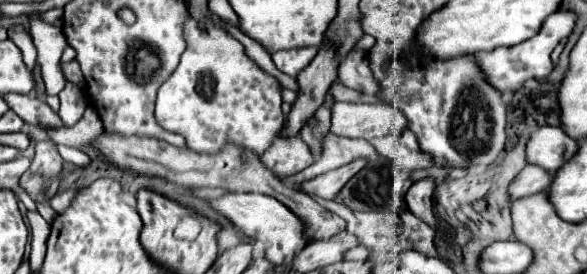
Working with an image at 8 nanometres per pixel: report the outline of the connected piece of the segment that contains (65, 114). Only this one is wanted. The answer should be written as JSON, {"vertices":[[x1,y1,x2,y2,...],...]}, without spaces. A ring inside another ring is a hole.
{"vertices":[[67,80,65,88,61,90,59,94,61,98,61,110,59,110,59,116,61,120,67,124,67,126,73,126,81,120,83,112,85,112,85,100,83,100,83,94,81,90]]}

